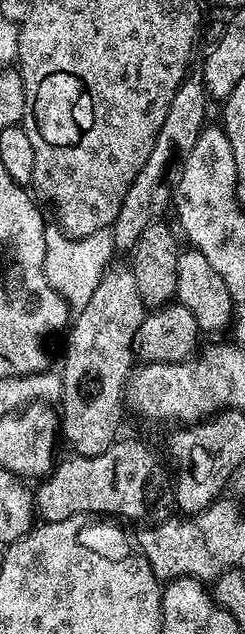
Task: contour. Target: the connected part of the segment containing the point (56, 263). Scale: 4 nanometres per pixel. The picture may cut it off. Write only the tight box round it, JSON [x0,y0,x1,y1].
[45,226,116,309]

